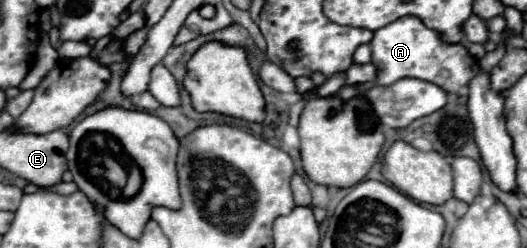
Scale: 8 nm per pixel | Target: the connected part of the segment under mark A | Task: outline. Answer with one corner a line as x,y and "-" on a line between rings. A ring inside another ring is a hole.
404,17
388,27
380,27
374,31
372,47
372,63
378,67
378,85
392,85
404,77
416,77
438,87
444,87
448,93
458,93
468,85
468,79
480,71
478,59
474,59
462,45
448,45
436,35
436,31
428,29
416,17

